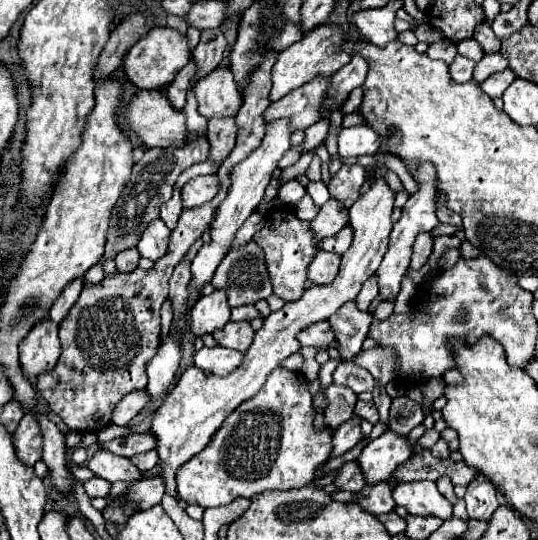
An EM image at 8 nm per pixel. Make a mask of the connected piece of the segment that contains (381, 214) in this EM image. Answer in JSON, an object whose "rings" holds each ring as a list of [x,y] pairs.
{"rings":[[[390,129],[390,133],[386,137],[382,137],[380,151],[374,153],[376,161],[366,169],[368,179],[372,179],[372,185],[370,185],[368,193],[364,193],[350,207],[350,221],[348,223],[354,229],[354,241],[352,241],[350,249],[342,255],[342,267],[340,267],[338,277],[330,285],[312,285],[310,289],[306,289],[302,299],[286,303],[280,311],[270,313],[264,319],[262,329],[256,331],[254,341],[252,341],[250,349],[246,351],[244,363],[238,369],[234,369],[230,375],[226,375],[226,377],[204,375],[198,367],[192,365],[182,373],[176,387],[164,397],[164,403],[158,409],[150,431],[158,437],[156,449],[160,455],[160,463],[162,463],[160,471],[166,479],[168,493],[176,495],[176,481],[174,481],[176,469],[182,463],[190,461],[194,455],[198,455],[208,445],[212,435],[222,427],[226,417],[234,409],[238,409],[238,405],[242,405],[242,401],[254,397],[262,389],[270,371],[274,371],[286,357],[290,357],[292,353],[296,353],[300,349],[296,335],[302,329],[306,329],[310,323],[326,321],[344,303],[354,301],[356,295],[360,293],[364,281],[376,273],[376,269],[388,249],[388,237],[390,237],[390,231],[394,225],[394,221],[392,221],[394,191],[388,187],[388,181],[384,177],[384,173],[388,171],[388,167],[384,163],[384,155],[392,155],[390,147],[398,145],[398,139],[400,139],[398,129]]]}

